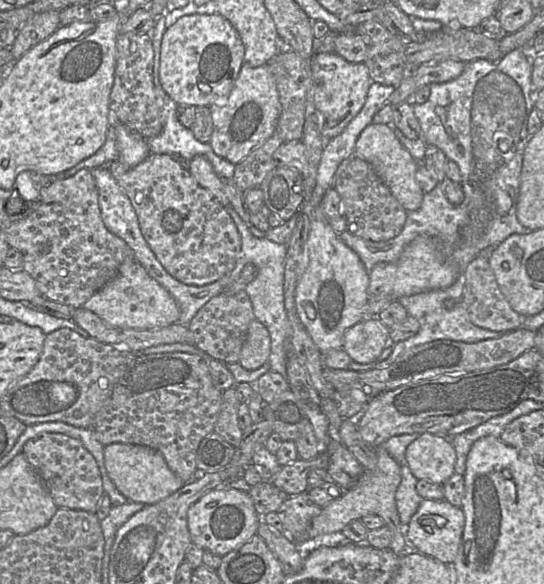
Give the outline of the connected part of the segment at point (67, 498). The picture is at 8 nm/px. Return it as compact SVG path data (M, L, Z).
M44 433L28 440L21 453L41 477L58 508L96 514L104 494L102 478L96 460L81 442L61 433Z

